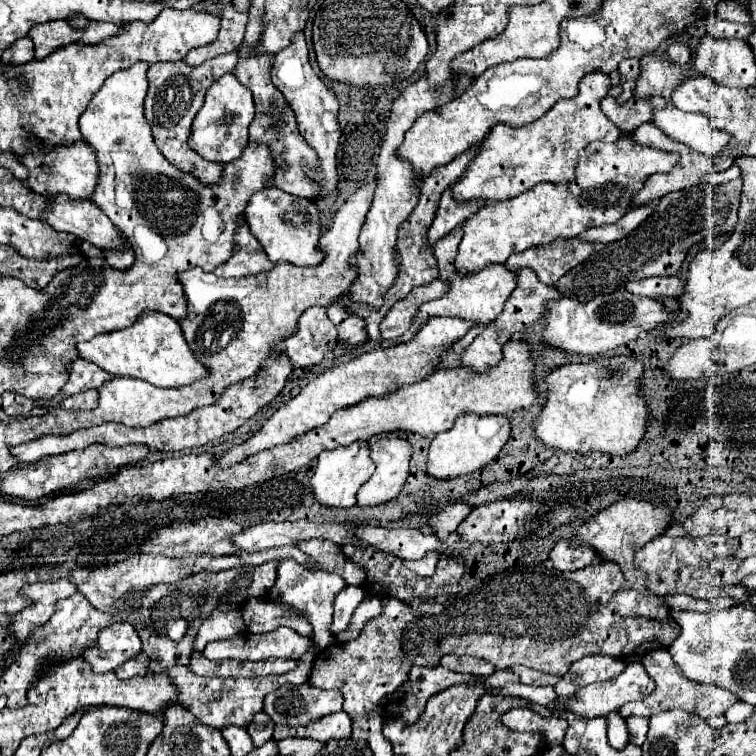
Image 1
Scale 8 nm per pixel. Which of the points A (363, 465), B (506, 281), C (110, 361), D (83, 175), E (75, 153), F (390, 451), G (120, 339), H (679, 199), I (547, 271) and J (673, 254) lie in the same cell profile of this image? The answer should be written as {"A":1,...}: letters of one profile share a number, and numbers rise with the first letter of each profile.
{"A":1,"B":2,"C":3,"D":4,"E":4,"F":5,"G":3,"H":6,"I":7,"J":6}

